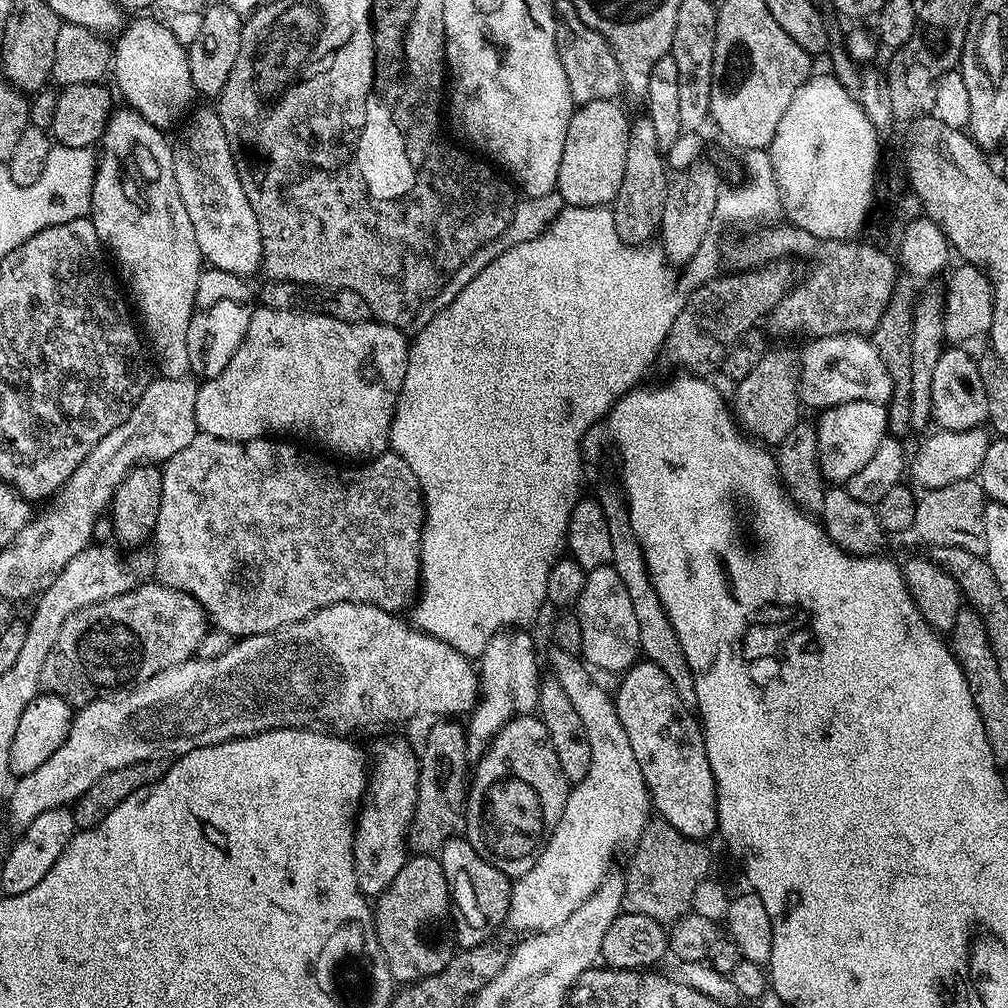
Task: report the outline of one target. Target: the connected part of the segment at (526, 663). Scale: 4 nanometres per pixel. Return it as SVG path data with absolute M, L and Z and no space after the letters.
M513 626L490 638L486 650L478 657L478 699L466 720L469 761L479 760L502 726L509 724L515 716L537 711L541 679L536 648L532 645L532 636L528 630Z

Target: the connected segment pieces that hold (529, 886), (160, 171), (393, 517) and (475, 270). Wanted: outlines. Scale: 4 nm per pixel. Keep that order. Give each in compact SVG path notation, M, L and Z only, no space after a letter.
M557 647L551 649L548 660L552 663L551 675L562 686L562 690L566 690L566 698L570 698L570 702L574 706L578 718L582 718L582 730L586 730L586 738L590 742L590 770L586 770L586 778L582 778L582 782L571 785L568 797L566 798L566 806L562 810L562 818L558 818L558 826L550 834L550 838L546 842L546 846L542 850L542 854L538 858L538 862L534 862L534 866L530 866L530 870L526 870L526 874L515 877L512 893L510 894L510 906L508 907L508 916L506 919L507 927L512 927L519 934L531 934L534 932L545 932L546 930L554 930L554 926L562 926L562 922L566 922L566 918L570 918L570 914L574 914L574 910L578 910L578 906L582 906L582 902L586 902L586 898L590 898L590 894L594 894L594 890L598 890L598 886L604 881L605 876L609 875L610 868L608 863L616 856L619 848L625 850L631 849L640 841L640 836L644 833L644 828L648 825L650 819L650 797L648 787L642 778L642 770L638 766L638 758L634 758L634 749L630 746L630 738L626 738L626 730L622 730L622 722L618 718L618 710L616 709L616 701L607 692L594 677L590 671L589 665L585 663L579 655L572 655Z
M113 111L104 132L104 153L101 151L98 156L90 218L101 243L111 255L116 255L121 272L119 275L122 280L124 278L123 283L133 296L131 299L139 321L140 318L142 320L140 324L149 344L151 357L152 354L154 356L153 363L156 362L158 366L157 373L166 378L186 378L189 375L190 362L186 347L187 331L204 259L198 250L194 226L190 223L186 206L182 206L182 194L178 194L178 178L174 178L174 158L172 144L166 138L168 136L136 111L125 111Z
M198 434L190 446L186 446L186 450L178 450L162 468L162 506L158 506L154 533L155 575L159 583L182 590L195 598L203 606L209 621L233 638L273 632L287 624L305 620L310 614L338 602L373 604L385 608L387 612L396 612L400 608L407 609L420 591L420 535L424 529L425 502L418 478L408 463L397 452L389 450L359 466L339 468L295 446L300 447L280 438L223 440Z
M557 191L551 192L548 195L523 197L520 201L517 201L516 208L512 212L510 226L508 226L497 239L492 240L484 247L480 247L467 263L462 265L462 267L451 276L446 286L442 288L439 294L437 294L434 299L428 300L427 303L422 306L422 310L408 323L406 329L407 335L414 337L420 334L423 327L425 327L436 314L445 309L486 266L490 266L490 263L494 262L499 254L504 254L507 250L510 250L511 247L522 245L522 243L528 242L532 238L536 238L538 234L548 228L548 224L554 220L563 207L565 207L565 202Z

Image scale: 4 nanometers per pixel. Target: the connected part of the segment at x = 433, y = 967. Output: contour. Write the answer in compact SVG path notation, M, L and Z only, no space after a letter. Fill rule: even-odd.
M432 854L409 855L402 870L398 870L394 877L394 882L386 886L386 890L374 904L378 942L386 954L393 981L407 986L437 971L438 964L428 957L432 948L424 944L424 928L438 923L444 912L446 916L449 908L448 883L446 874L442 874L439 859Z

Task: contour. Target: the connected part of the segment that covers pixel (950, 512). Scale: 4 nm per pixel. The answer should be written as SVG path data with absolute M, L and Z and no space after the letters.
M972 478L962 482L950 482L950 486L929 488L916 502L914 536L917 536L924 546L958 546L962 550L970 550L970 554L984 556L988 550L984 521L985 503L982 486Z

